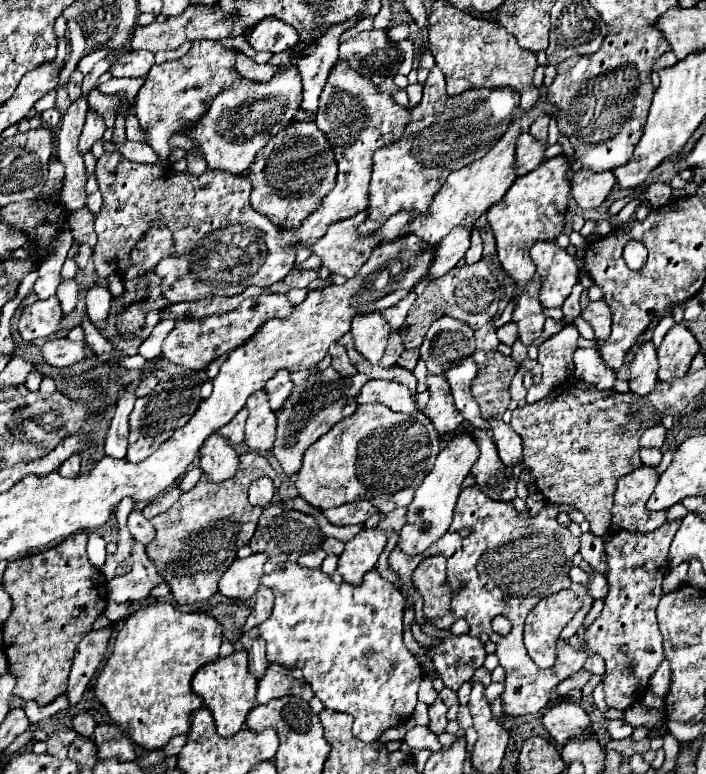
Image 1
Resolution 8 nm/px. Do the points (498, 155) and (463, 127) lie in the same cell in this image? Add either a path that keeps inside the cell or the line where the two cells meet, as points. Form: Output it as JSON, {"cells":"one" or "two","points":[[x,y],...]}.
{"cells":"two","points":[[431,203],[439,193],[445,180],[449,177],[449,174],[485,156],[507,131],[508,125],[515,118]]}

